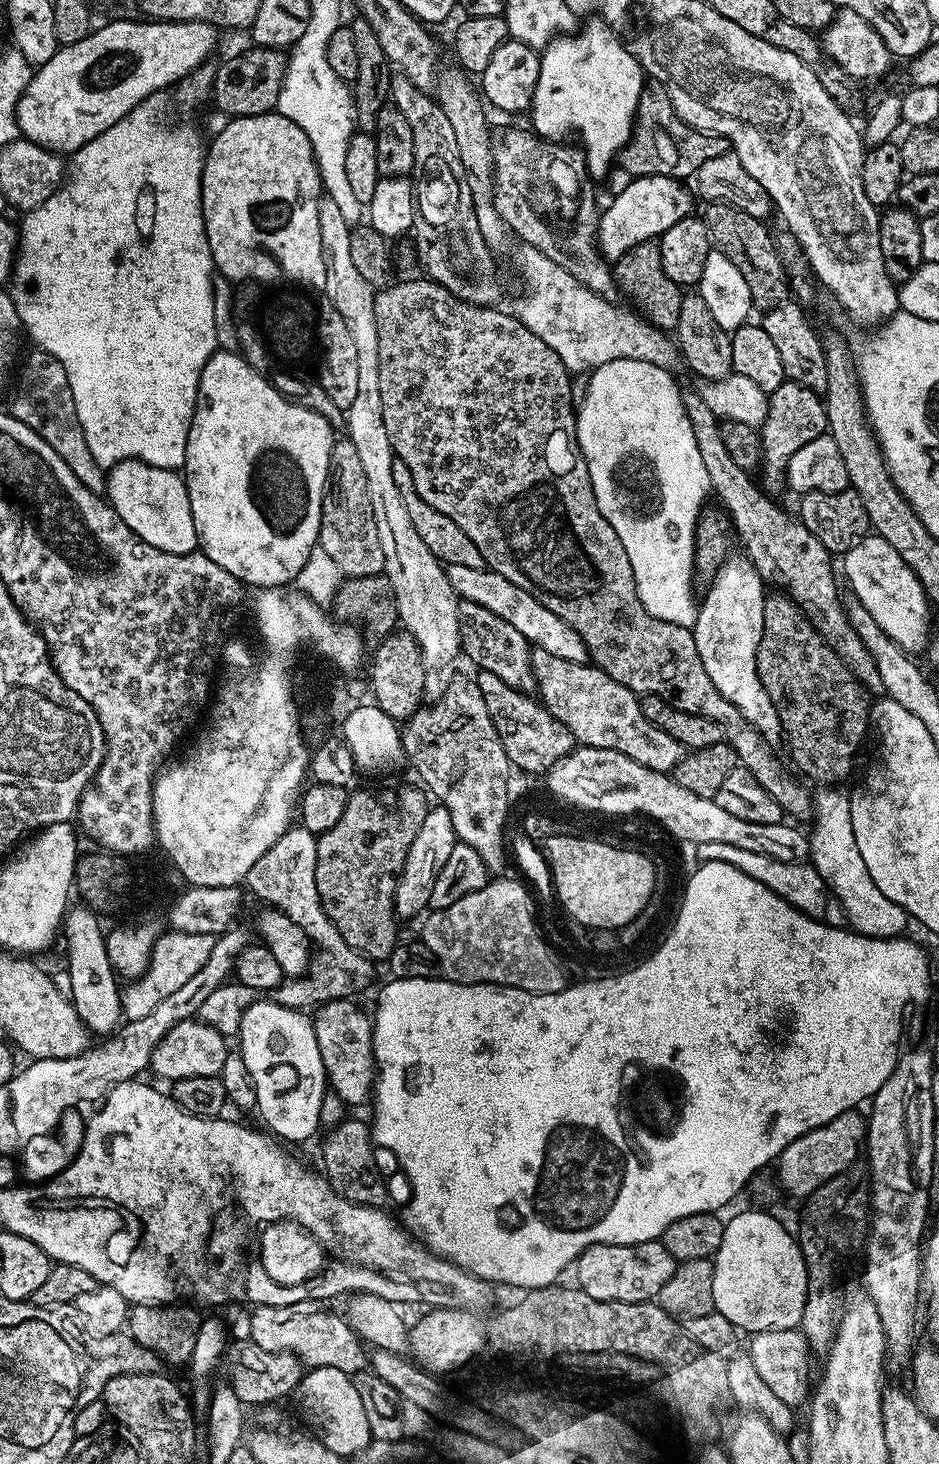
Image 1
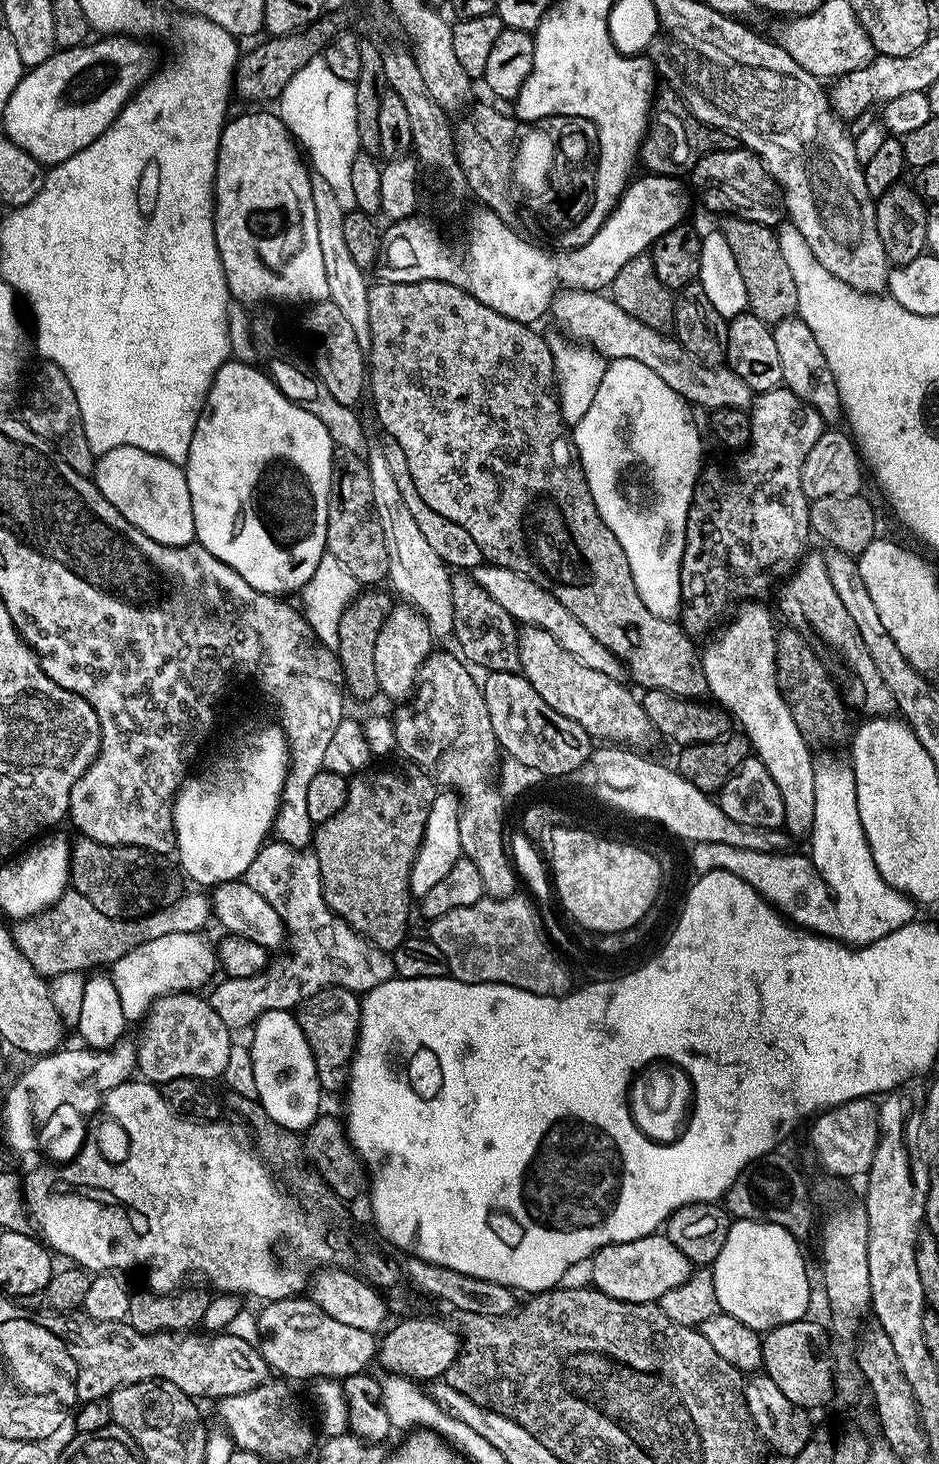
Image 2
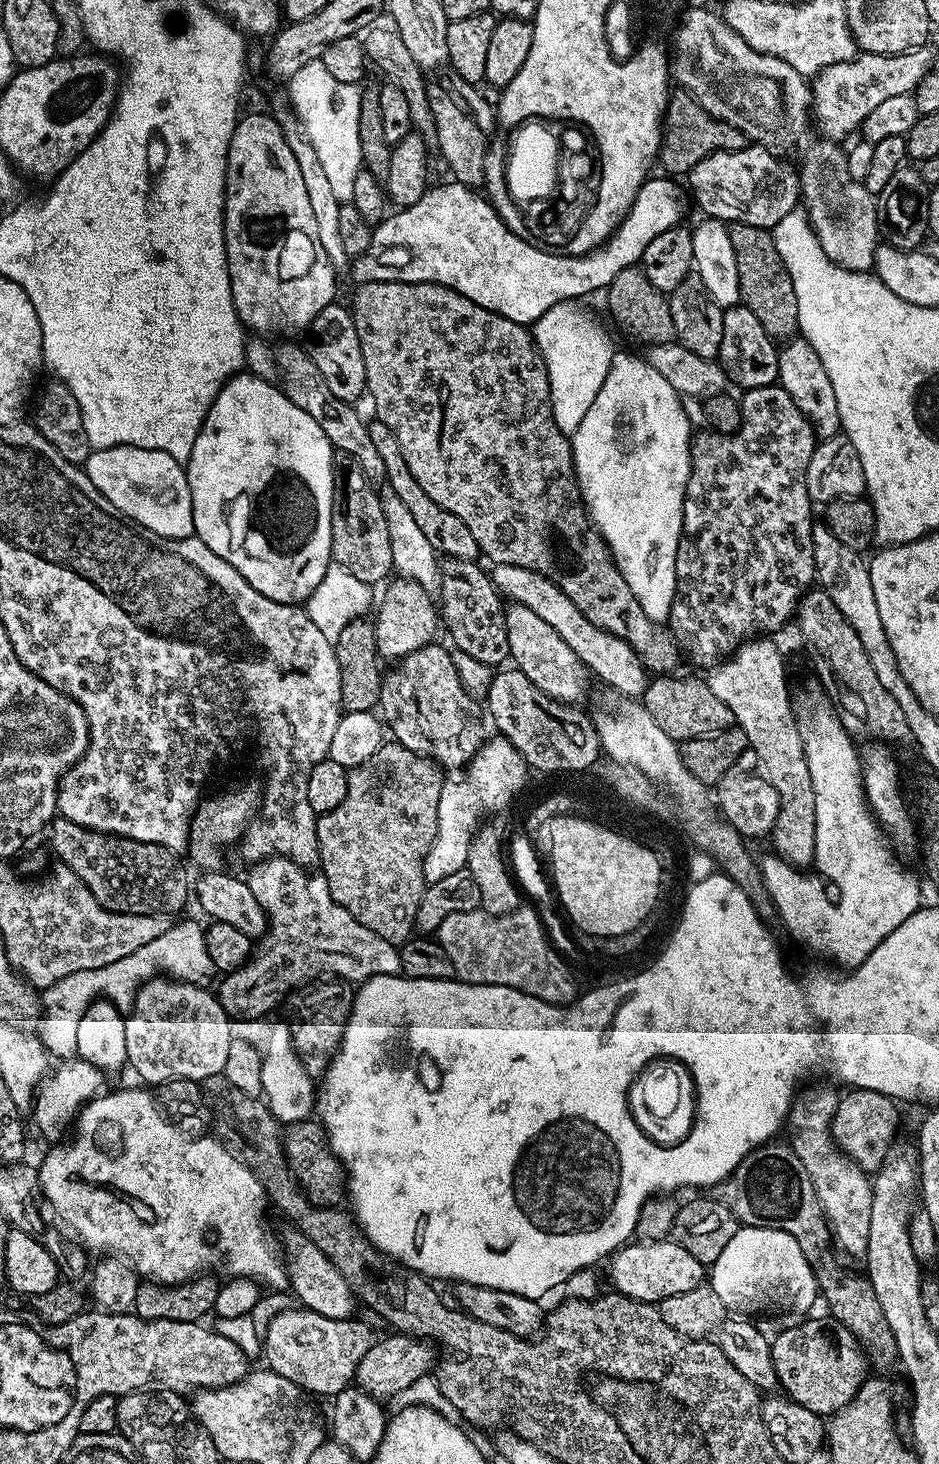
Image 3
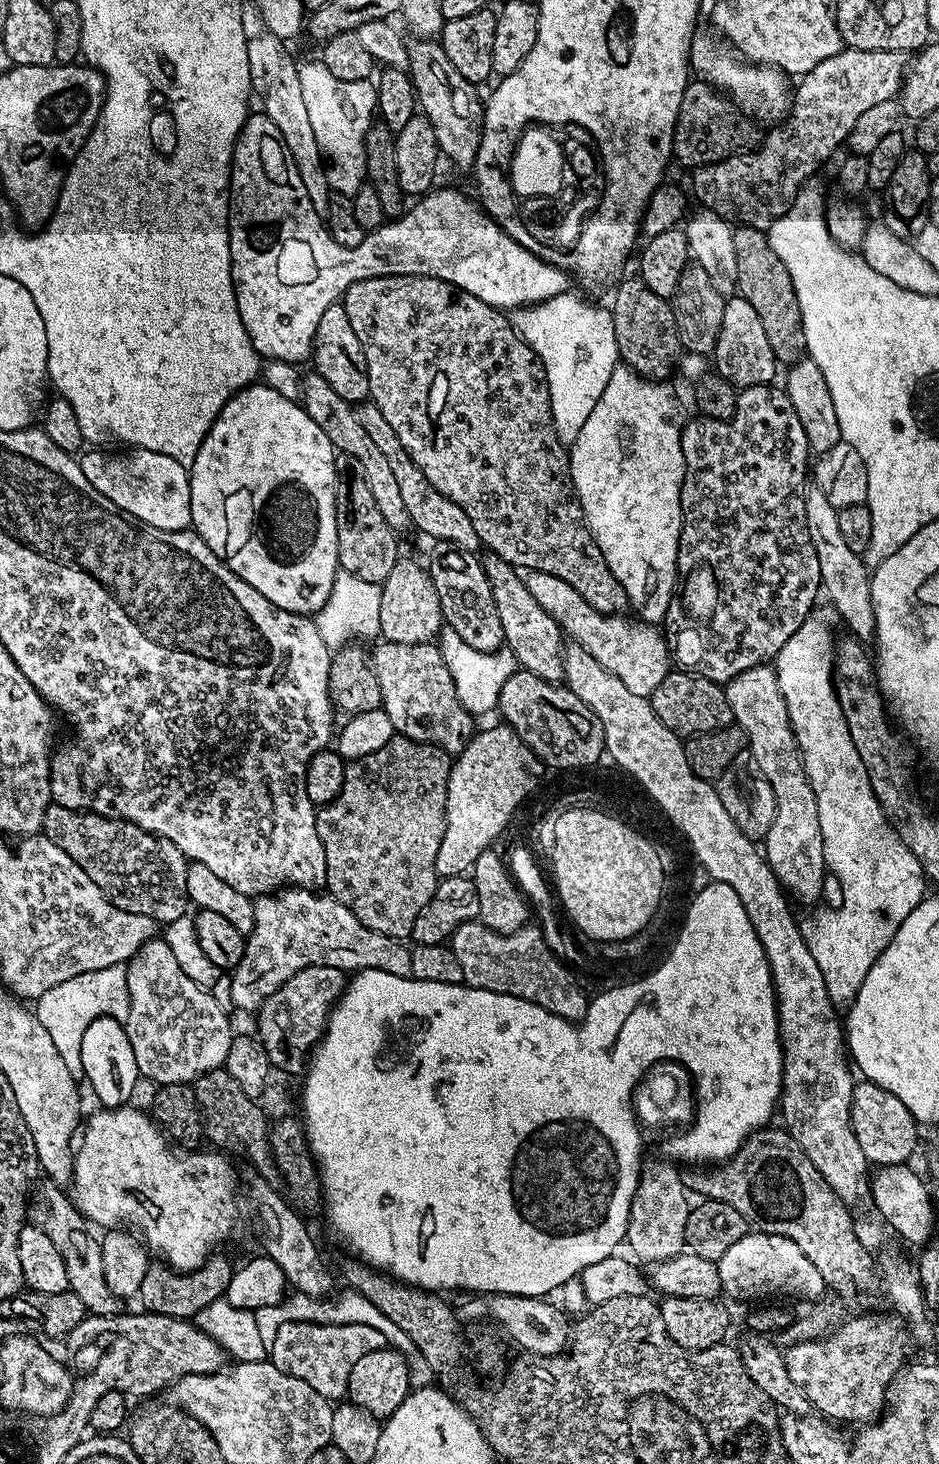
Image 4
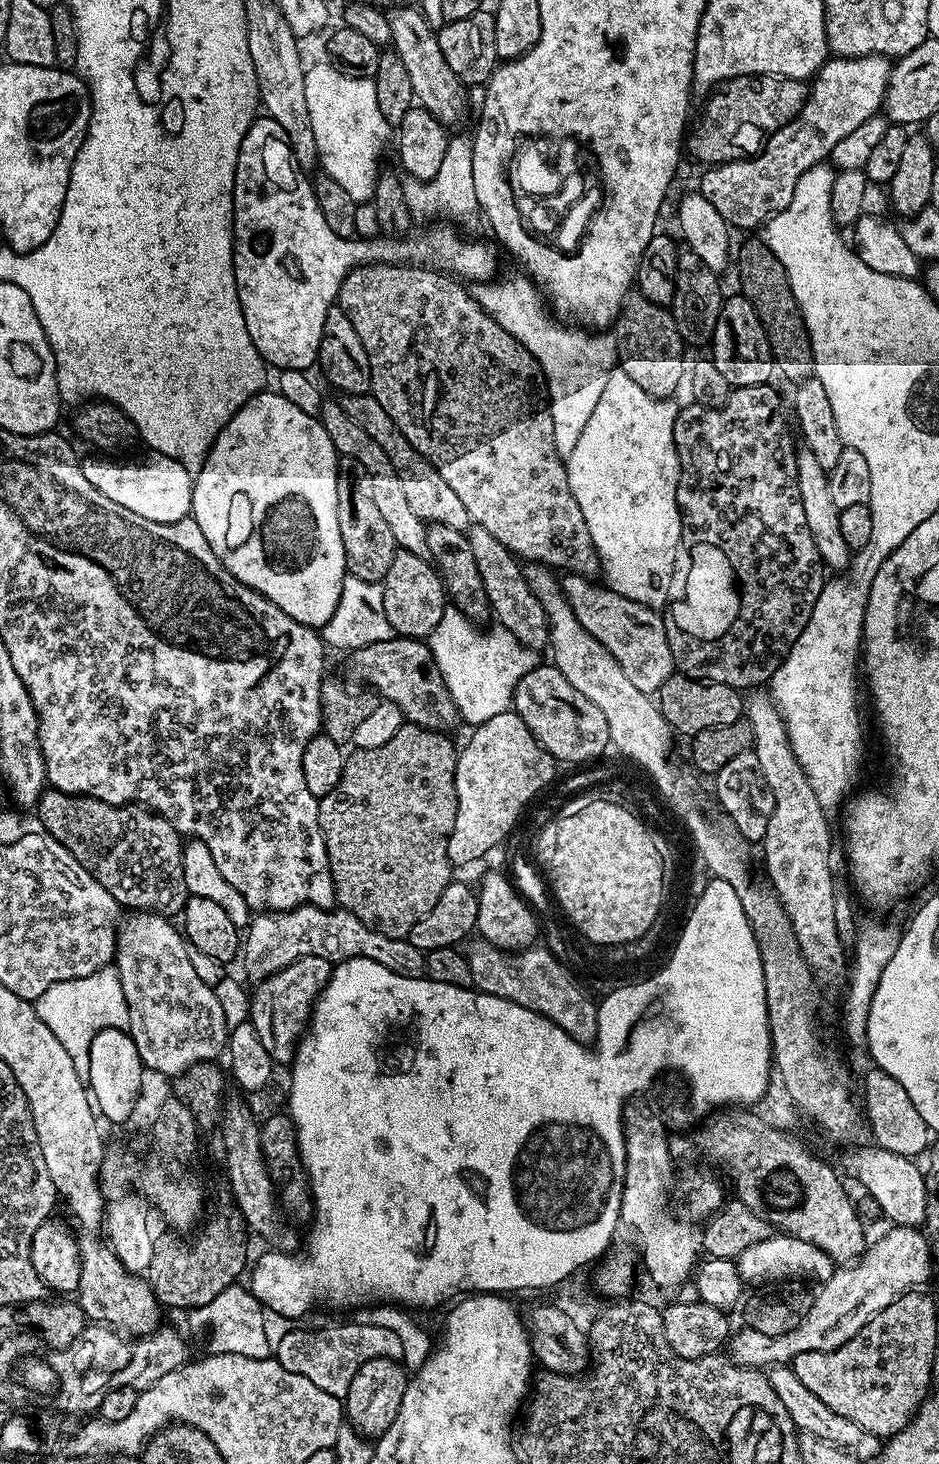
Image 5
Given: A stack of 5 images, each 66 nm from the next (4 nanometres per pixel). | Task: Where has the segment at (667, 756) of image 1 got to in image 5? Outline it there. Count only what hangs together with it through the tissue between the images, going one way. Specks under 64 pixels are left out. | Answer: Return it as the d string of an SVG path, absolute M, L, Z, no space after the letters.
M472 524L467 533L470 551L474 553L474 562L478 566L478 574L482 574L482 586L486 590L486 598L493 617L497 616L499 627L510 630L514 638L525 644L527 648L540 650L548 644L548 619L542 610L542 602L530 590L522 571L522 564L512 551L494 534L482 530L482 526Z

